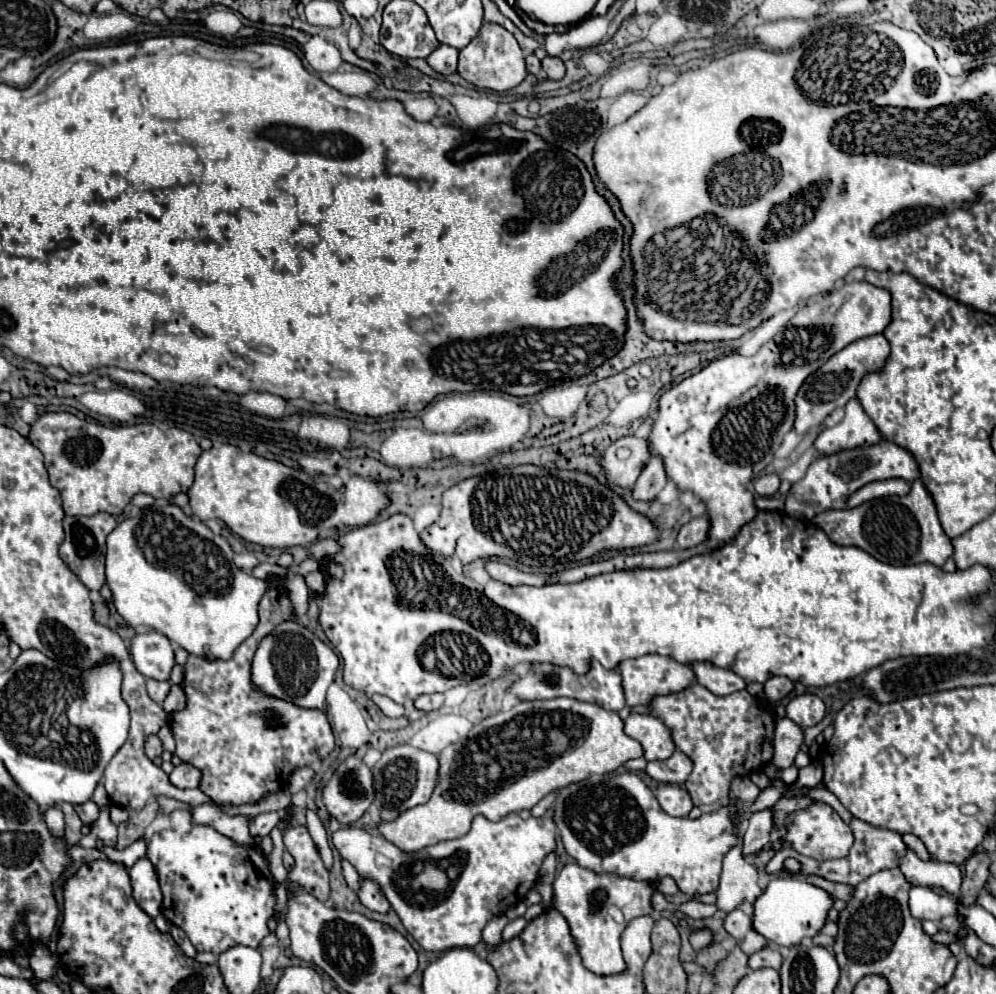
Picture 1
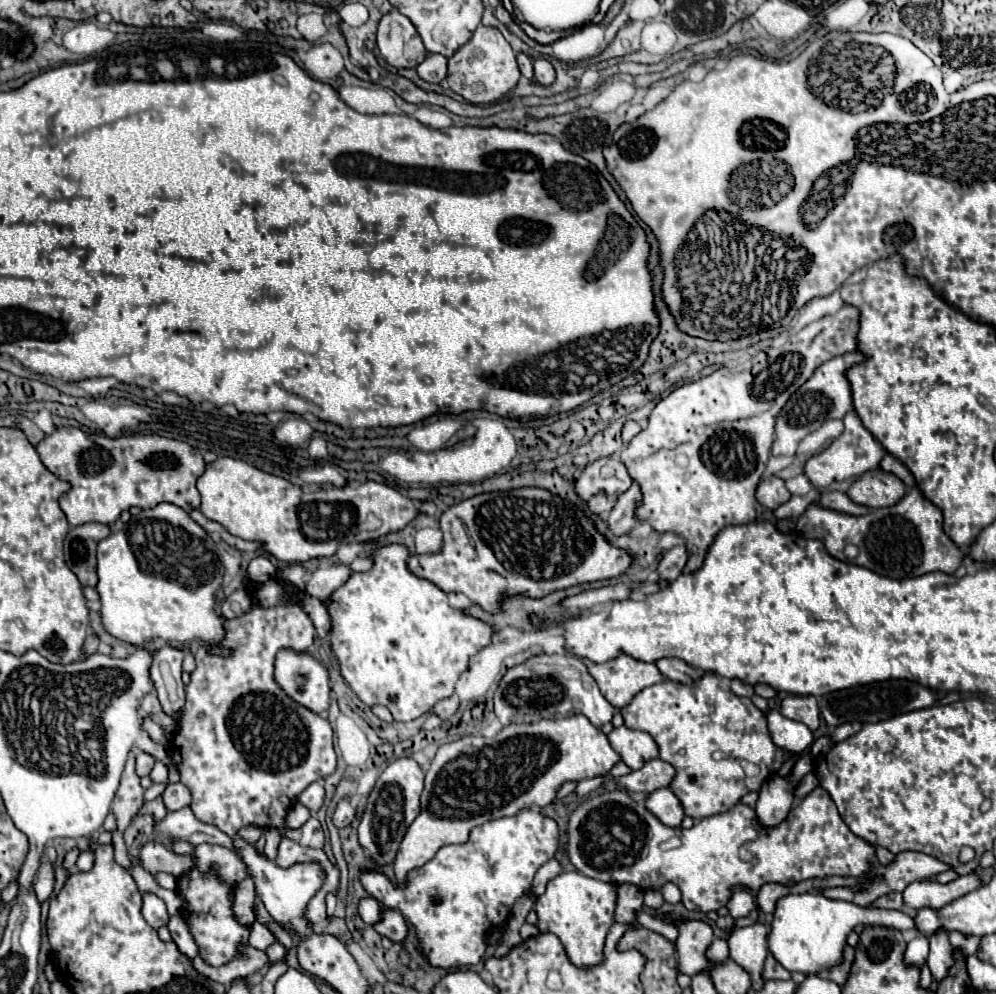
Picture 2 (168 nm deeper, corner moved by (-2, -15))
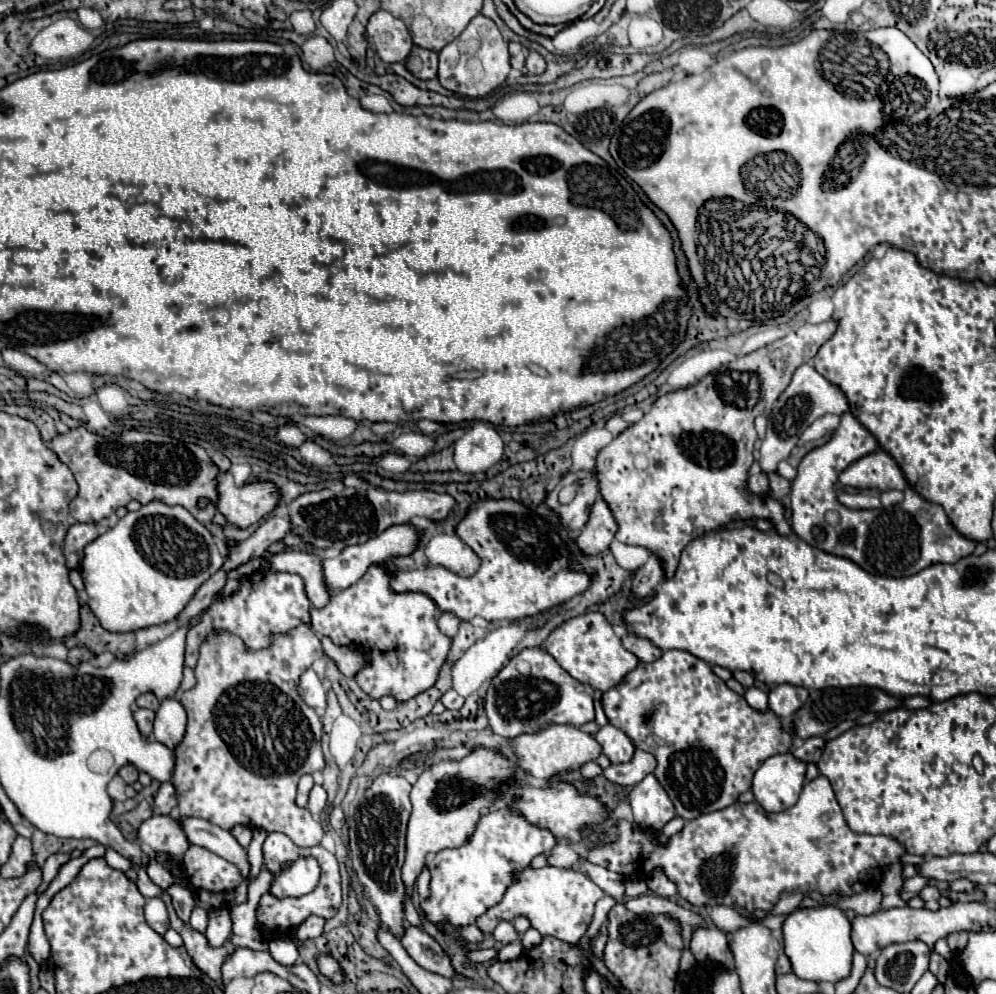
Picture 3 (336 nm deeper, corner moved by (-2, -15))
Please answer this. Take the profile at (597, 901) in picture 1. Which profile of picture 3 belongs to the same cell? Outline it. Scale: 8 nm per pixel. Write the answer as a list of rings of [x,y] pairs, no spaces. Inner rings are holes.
[[[544,866],[544,868],[524,868],[524,872],[516,872],[512,878],[512,884],[506,888],[504,898],[500,904],[488,908],[484,916],[476,918],[476,926],[490,934],[500,920],[512,922],[518,916],[526,916],[542,936],[554,936],[562,942],[576,944],[594,914],[594,904],[604,896],[604,892],[582,872],[572,868],[556,868],[556,866]],[[522,886],[522,888],[520,888]]]

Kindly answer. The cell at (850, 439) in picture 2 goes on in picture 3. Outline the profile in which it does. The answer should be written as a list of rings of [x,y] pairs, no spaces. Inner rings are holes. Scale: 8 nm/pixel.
[[[850,412],[842,414],[842,420],[834,430],[832,438],[826,444],[810,450],[798,464],[798,474],[792,480],[790,492],[794,534],[814,548],[848,558],[856,562],[862,570],[888,578],[912,576],[926,566],[938,562],[954,564],[960,558],[968,556],[976,548],[976,542],[956,532],[940,504],[924,500],[912,488],[908,488],[904,500],[892,508],[852,510],[838,502],[834,492],[838,474],[860,456],[866,456],[876,448],[878,446],[874,436]],[[830,510],[836,510],[840,514],[840,522],[836,526],[826,522],[826,512]]]

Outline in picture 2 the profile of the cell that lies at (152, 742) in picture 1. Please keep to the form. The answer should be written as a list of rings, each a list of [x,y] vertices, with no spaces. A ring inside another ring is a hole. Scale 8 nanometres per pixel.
[[[136,752],[136,772],[138,776],[148,776],[156,758],[148,756],[148,752]]]

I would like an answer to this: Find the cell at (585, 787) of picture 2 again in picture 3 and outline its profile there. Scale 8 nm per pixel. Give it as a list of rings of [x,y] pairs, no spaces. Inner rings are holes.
[[[636,750],[634,756],[632,756],[632,760],[628,760],[628,764],[610,764],[604,770],[604,776],[610,782],[616,782],[620,786],[634,786],[646,774],[654,772],[654,768],[656,768],[656,758],[650,752]]]

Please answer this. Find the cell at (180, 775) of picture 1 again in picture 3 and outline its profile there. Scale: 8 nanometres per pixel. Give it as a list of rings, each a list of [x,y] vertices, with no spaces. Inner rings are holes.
[[[162,782],[160,790],[158,790],[156,796],[154,796],[154,806],[152,806],[152,810],[154,810],[156,814],[170,814],[170,812],[176,808],[176,804],[178,804],[178,800],[176,800],[176,790],[174,790],[174,786],[172,786],[170,782]]]

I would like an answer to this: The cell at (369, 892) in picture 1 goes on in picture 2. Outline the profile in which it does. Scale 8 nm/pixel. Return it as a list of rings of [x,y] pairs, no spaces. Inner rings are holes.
[[[382,908],[380,920],[374,924],[374,930],[386,938],[390,938],[392,942],[404,942],[406,938],[406,920],[402,918],[402,914],[398,910],[390,910],[390,908]]]

